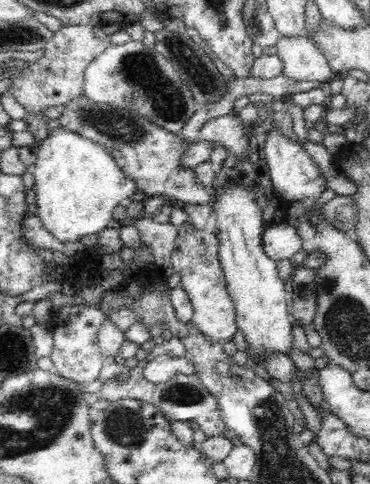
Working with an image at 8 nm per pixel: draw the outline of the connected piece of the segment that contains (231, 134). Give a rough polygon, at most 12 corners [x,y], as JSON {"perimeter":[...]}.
{"perimeter":[[232,113],[206,121],[199,141],[218,142],[247,160],[249,139]]}

